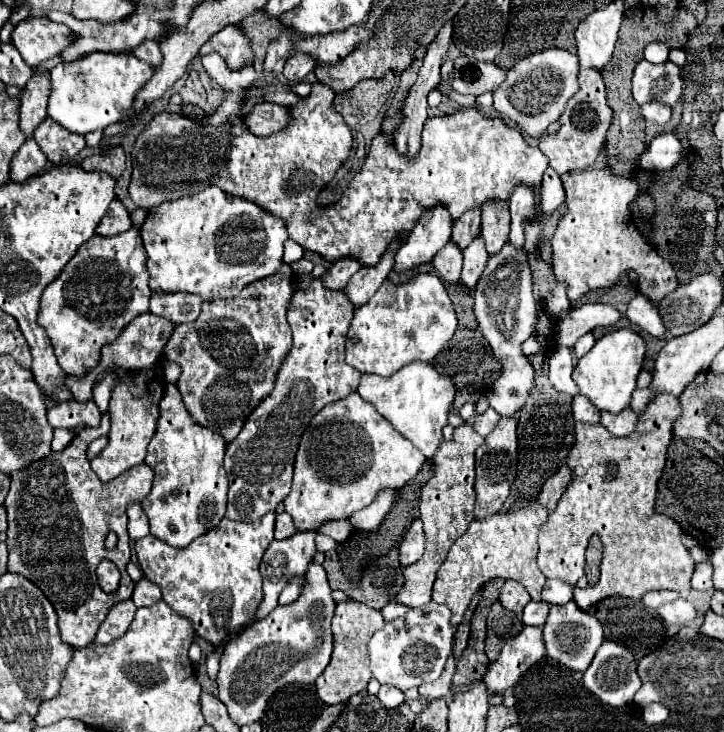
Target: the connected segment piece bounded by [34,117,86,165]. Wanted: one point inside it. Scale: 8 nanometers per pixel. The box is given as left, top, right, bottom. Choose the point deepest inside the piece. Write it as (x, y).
(60, 146)

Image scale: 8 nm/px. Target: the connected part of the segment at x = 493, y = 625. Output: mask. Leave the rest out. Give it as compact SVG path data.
M498 601L490 607L488 613L488 637L486 637L486 655L490 661L498 659L498 653L506 639L518 635L522 623L516 613L506 611Z

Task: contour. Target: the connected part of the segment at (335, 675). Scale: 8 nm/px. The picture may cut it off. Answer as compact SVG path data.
M338 603L336 615L332 619L332 631L334 631L334 653L330 659L330 665L324 669L324 673L316 679L316 691L318 697L326 705L337 705L342 701L348 701L348 697L360 693L366 689L372 673L370 673L370 661L366 655L366 645L374 631L382 629L384 617L380 611L366 607L364 603Z

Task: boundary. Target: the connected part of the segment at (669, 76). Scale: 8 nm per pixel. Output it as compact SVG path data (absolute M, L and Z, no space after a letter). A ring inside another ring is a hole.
M642 59L632 77L632 97L638 105L646 105L652 101L664 103L670 109L678 103L682 95L682 77L680 67L672 61L654 65Z

